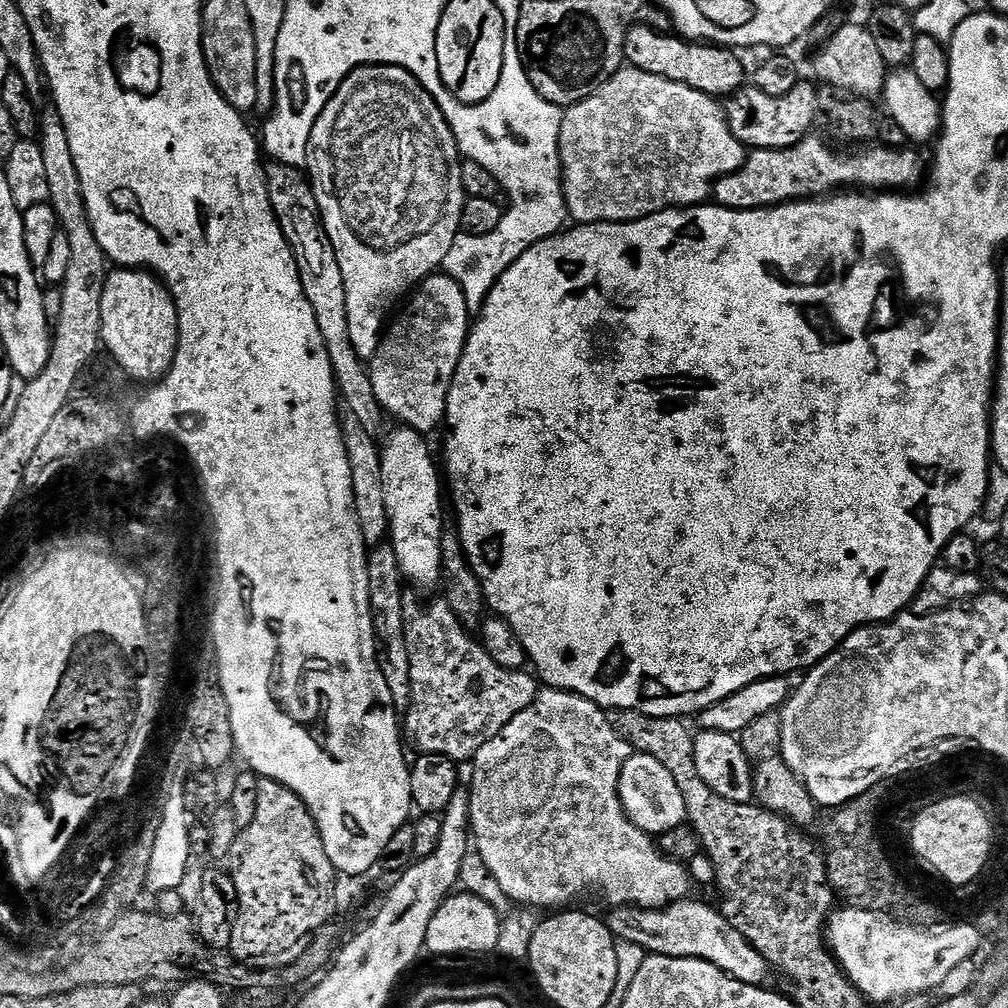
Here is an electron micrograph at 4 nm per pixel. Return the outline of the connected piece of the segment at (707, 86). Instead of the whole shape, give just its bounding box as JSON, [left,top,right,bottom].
[624,22,745,98]

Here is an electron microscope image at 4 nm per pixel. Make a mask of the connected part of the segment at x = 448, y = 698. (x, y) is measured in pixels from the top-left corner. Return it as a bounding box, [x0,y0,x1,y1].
[402,598,538,762]

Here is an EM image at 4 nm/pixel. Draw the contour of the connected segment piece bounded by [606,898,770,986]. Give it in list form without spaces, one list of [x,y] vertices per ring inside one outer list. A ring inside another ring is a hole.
[[[697,898],[678,900],[667,908],[646,908],[643,906],[616,906],[606,916],[608,929],[617,940],[638,942],[645,953],[653,956],[669,956],[670,958],[694,958],[705,960],[727,976],[733,976],[743,984],[757,986],[767,985],[770,965],[758,950],[730,922],[719,910],[719,907],[703,904]]]

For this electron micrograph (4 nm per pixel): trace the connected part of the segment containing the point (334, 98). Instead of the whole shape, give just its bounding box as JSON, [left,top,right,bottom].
[306,64,466,362]

